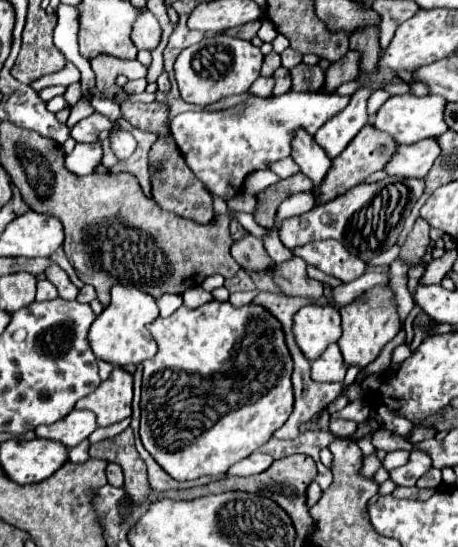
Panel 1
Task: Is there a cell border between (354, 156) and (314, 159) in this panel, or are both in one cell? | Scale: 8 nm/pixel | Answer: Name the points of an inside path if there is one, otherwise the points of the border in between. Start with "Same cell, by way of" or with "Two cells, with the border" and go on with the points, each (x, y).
Two cells, with the border (314, 192), (319, 191), (319, 187), (321, 186), (321, 183), (324, 181), (324, 178), (326, 177), (328, 170), (330, 169), (331, 159)

